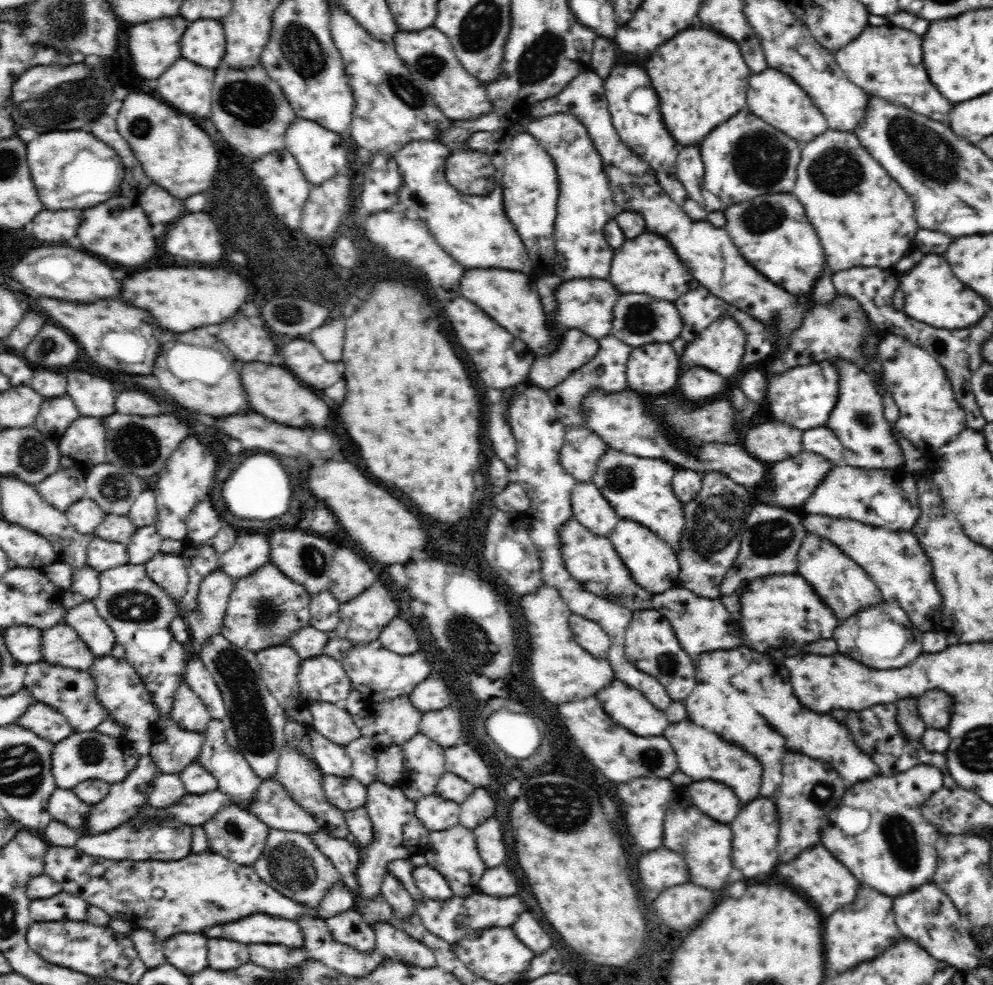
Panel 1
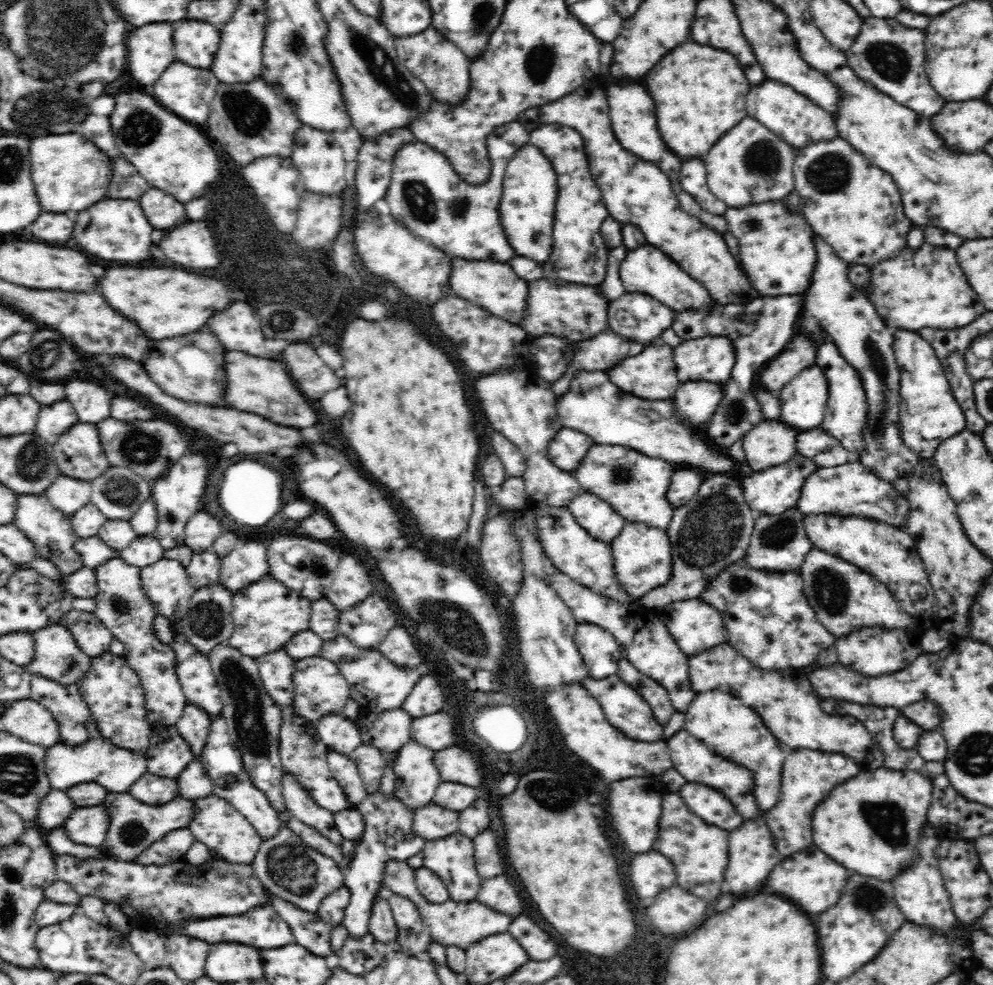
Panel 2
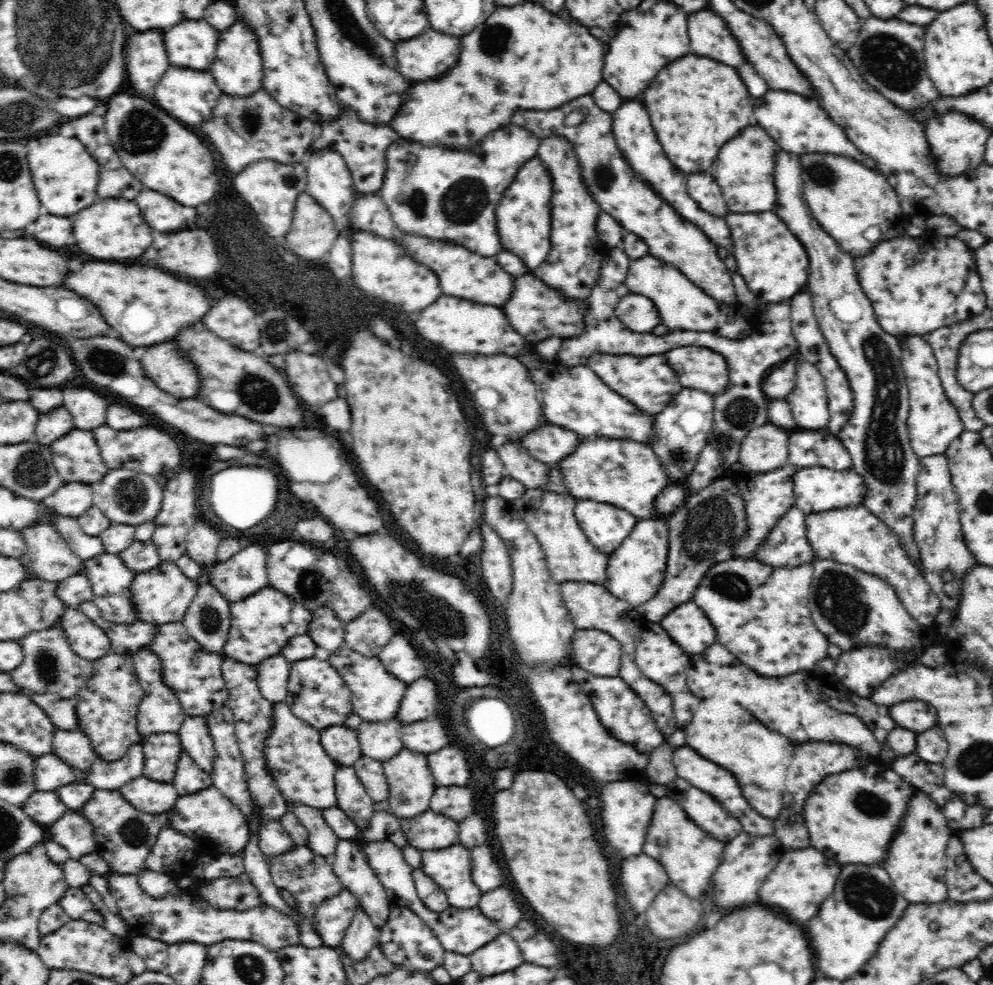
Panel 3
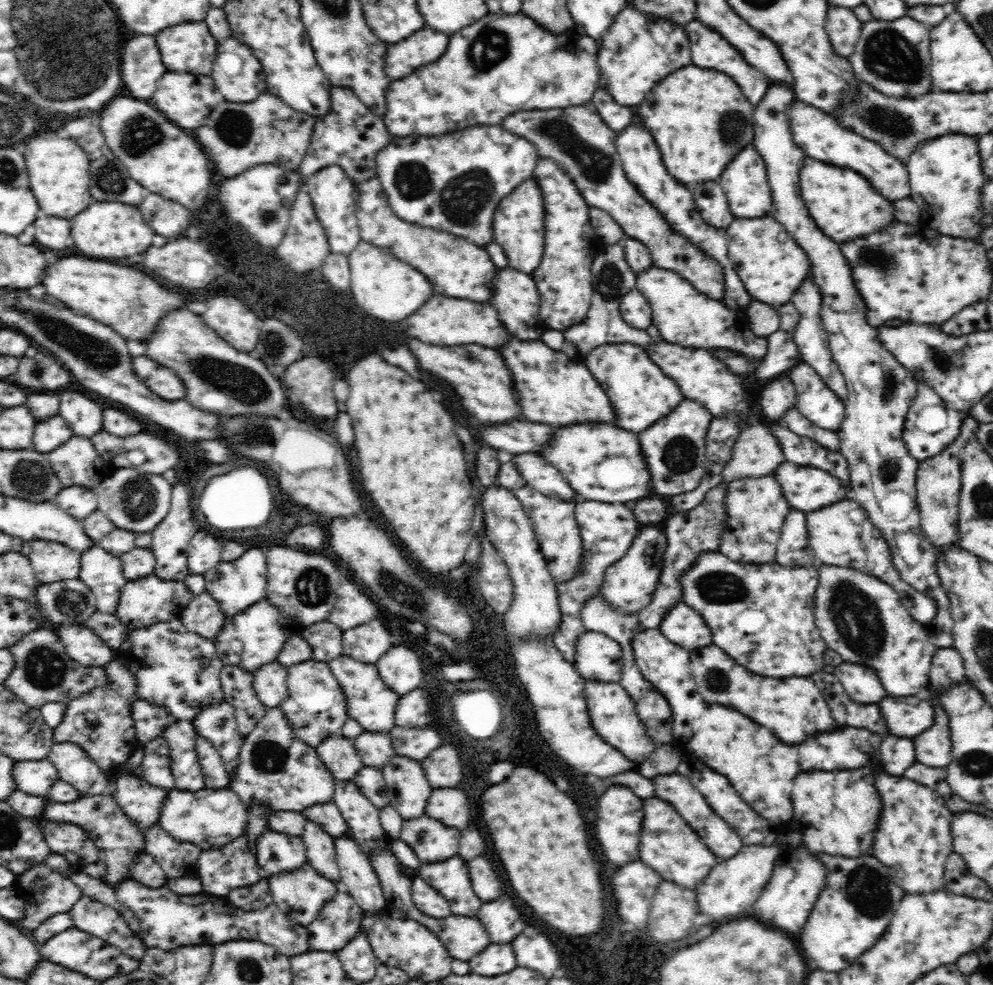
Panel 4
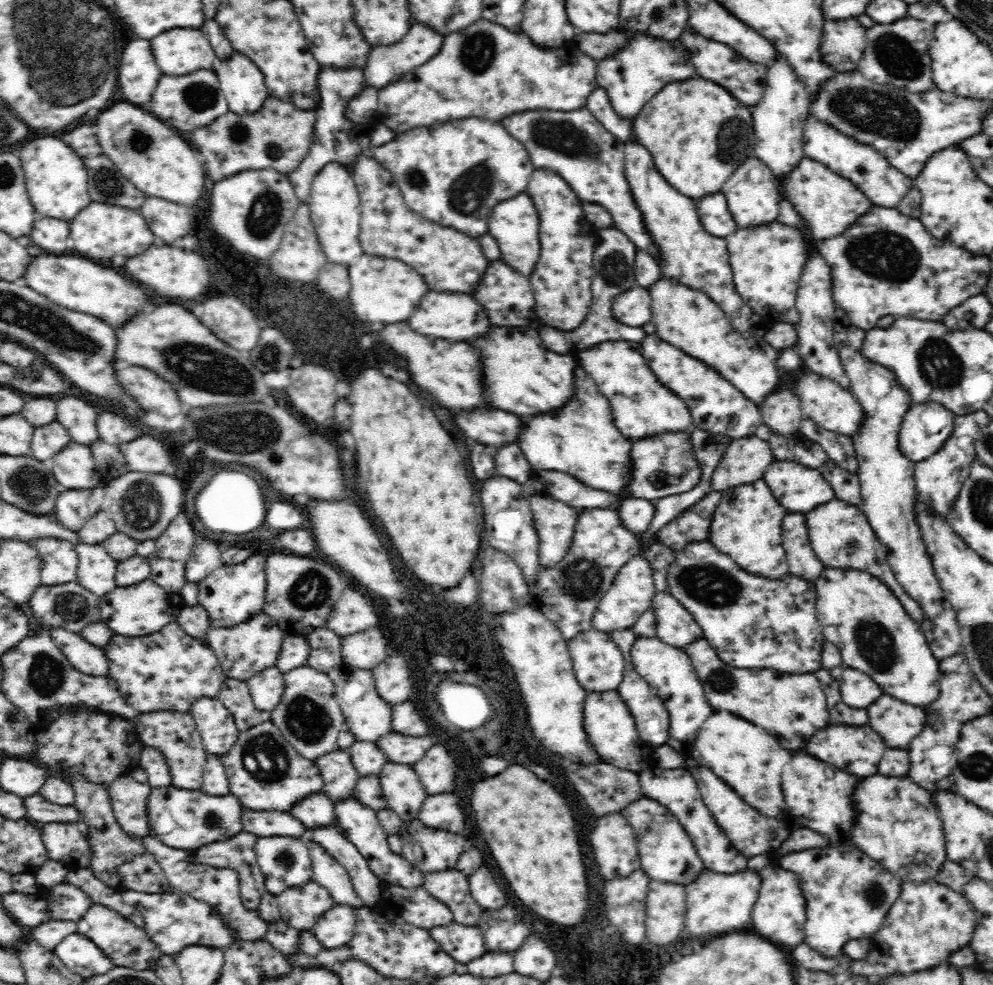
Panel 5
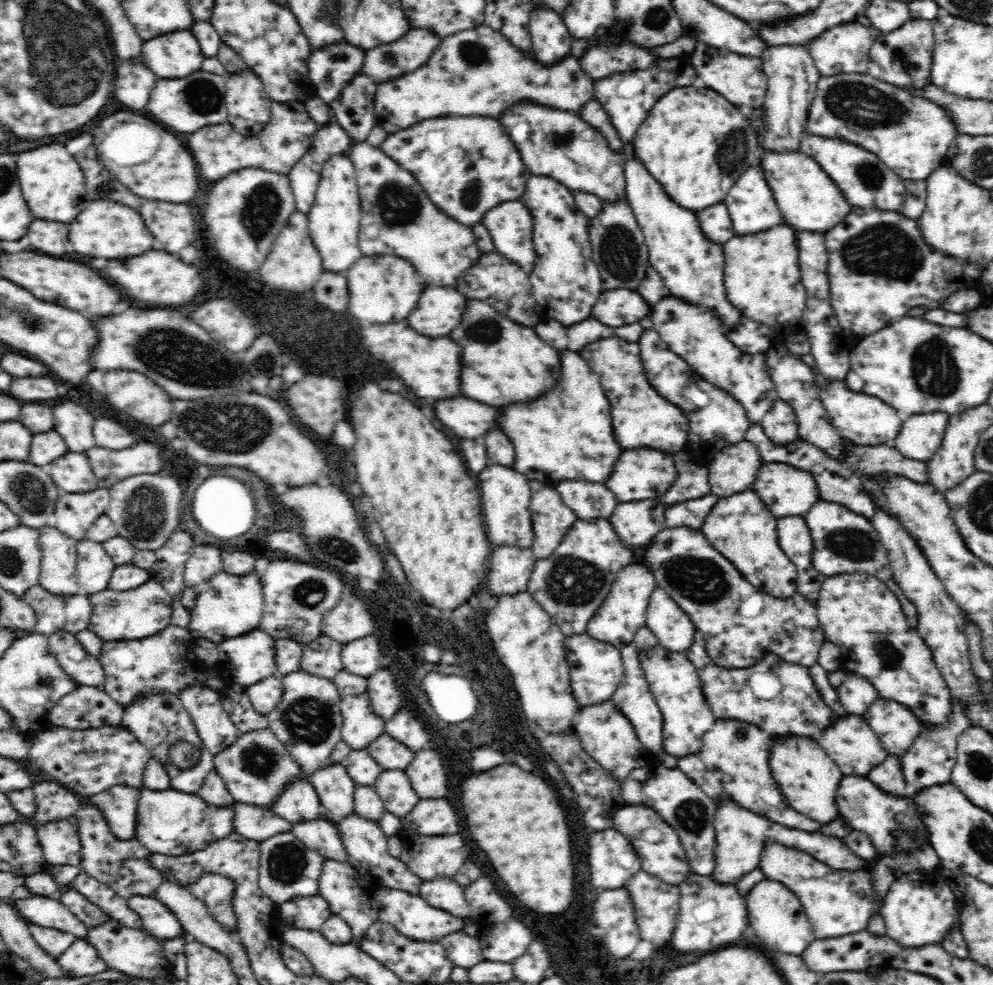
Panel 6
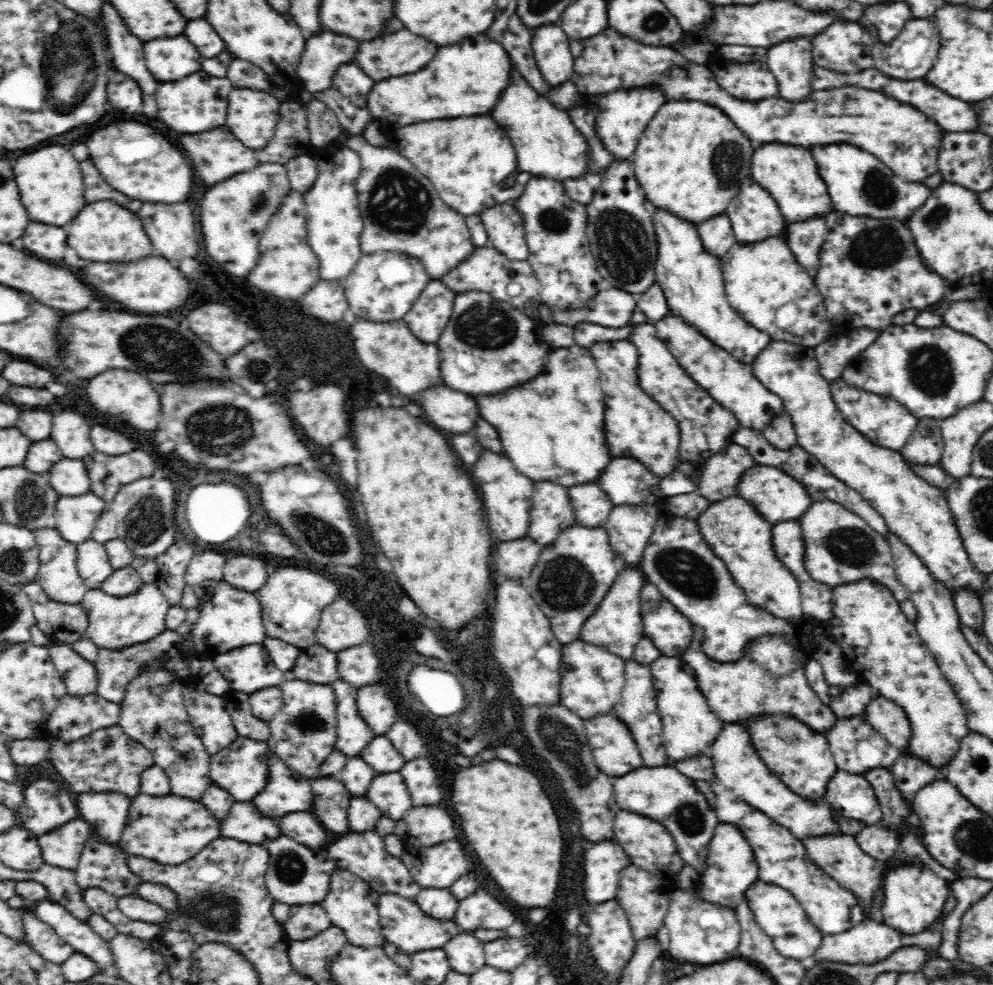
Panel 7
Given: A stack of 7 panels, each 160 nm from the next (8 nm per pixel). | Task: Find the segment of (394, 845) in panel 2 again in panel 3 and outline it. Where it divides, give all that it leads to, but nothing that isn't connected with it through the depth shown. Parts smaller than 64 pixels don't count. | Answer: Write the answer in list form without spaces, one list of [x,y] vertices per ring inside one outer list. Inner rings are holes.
[[[377,807],[371,816],[369,829],[362,833],[365,842],[370,840],[386,840],[402,848],[408,842],[406,837],[404,837],[404,833],[400,831],[401,819],[388,812],[388,809]],[[358,907],[354,922],[346,930],[345,938],[340,944],[344,956],[353,962],[364,962],[370,951],[376,946],[379,937],[379,928],[376,927],[363,910]]]

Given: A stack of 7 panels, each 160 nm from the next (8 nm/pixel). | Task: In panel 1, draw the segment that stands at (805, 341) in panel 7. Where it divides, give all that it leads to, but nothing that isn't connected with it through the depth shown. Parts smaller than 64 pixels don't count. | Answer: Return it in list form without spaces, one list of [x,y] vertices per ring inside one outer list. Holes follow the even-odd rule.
[[[790,193],[755,196],[737,205],[725,206],[726,230],[742,256],[768,280],[791,295],[811,292],[825,264],[824,247],[807,219],[802,203]]]

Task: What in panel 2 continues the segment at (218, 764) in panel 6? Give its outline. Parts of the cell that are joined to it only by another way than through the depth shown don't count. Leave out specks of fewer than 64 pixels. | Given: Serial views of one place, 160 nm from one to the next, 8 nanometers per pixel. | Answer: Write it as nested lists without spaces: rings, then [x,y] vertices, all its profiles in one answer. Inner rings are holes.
[[[291,706],[281,708],[282,724],[280,726],[280,738],[278,754],[283,774],[290,773],[314,799],[314,802],[323,809],[336,813],[348,809],[348,801],[344,797],[342,787],[330,772],[327,752],[329,748],[319,739],[316,725],[294,713]]]

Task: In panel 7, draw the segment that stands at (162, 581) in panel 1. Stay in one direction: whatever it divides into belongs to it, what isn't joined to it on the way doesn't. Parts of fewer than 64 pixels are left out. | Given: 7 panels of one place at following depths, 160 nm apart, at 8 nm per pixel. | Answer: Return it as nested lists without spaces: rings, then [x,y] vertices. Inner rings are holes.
[[[156,583],[143,584],[138,592],[123,597],[110,596],[100,589],[90,589],[84,595],[81,605],[88,617],[85,638],[90,639],[99,649],[108,650],[145,643],[162,634],[167,629],[165,618],[171,607]]]

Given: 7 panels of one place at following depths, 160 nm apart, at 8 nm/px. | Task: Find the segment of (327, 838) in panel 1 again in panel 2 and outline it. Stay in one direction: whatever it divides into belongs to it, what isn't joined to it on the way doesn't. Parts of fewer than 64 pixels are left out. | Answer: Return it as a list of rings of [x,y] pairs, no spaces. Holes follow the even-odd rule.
[[[291,818],[290,820],[286,820],[284,826],[294,832],[294,834],[302,839],[307,846],[316,849],[318,852],[321,852],[330,858],[333,858],[339,867],[346,870],[348,864],[346,864],[346,857],[342,855],[339,845],[332,843],[332,841],[322,836],[322,833],[310,827],[310,825],[300,822],[298,819]]]

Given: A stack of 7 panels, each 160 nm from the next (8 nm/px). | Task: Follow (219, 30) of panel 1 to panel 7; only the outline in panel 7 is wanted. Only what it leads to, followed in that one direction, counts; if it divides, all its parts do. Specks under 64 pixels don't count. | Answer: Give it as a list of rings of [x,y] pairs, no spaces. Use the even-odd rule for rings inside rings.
[[[160,38],[144,44],[146,66],[160,82],[180,80],[200,71],[202,56],[188,38]]]

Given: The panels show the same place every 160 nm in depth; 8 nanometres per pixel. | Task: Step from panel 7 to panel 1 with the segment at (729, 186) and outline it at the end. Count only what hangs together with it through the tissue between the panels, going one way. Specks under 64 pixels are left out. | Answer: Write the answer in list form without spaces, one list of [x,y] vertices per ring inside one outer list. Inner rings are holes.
[[[704,28],[682,30],[646,62],[646,72],[660,100],[664,124],[678,144],[702,144],[702,140],[730,116],[746,108],[750,70],[738,44]]]

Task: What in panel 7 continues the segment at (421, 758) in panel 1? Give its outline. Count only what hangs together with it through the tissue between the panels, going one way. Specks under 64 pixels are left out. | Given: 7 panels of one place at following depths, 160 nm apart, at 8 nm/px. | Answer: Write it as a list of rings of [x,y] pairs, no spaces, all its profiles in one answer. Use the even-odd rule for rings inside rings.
[[[399,771],[376,775],[365,796],[382,811],[382,816],[395,821],[402,820],[412,808],[408,787]]]

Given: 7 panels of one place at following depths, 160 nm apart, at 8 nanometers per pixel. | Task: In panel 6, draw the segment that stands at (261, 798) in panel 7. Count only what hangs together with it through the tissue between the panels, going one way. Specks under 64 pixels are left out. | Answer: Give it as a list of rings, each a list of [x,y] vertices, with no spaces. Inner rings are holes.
[[[298,778],[288,784],[290,788],[282,792],[282,796],[278,796],[278,800],[272,804],[272,810],[276,815],[291,823],[323,817],[324,807],[308,779]]]

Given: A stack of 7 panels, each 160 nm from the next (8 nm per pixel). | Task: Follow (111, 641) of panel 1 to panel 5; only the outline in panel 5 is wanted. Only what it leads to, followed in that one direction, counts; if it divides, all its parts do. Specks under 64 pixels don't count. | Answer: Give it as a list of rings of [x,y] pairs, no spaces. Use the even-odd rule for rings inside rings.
[[[62,627],[49,629],[60,651],[78,672],[90,676],[104,676],[109,670],[108,657],[104,648],[92,645],[82,639],[79,633]]]

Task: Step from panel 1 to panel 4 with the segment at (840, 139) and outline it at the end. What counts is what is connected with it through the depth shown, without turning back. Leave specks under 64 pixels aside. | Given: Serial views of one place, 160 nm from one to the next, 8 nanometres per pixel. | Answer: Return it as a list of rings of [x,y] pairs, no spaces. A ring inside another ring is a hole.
[[[810,157],[805,160],[801,172],[800,190],[804,204],[822,232],[832,240],[854,240],[856,236],[878,232],[882,226],[892,226],[896,222],[892,201],[886,200],[886,197],[872,188],[866,177],[850,169],[828,166]]]

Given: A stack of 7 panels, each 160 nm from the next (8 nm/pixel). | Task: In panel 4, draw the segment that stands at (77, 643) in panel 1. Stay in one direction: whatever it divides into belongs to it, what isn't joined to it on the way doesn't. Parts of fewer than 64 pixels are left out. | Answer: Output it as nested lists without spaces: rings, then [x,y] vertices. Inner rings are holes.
[[[50,626],[33,630],[9,649],[14,657],[14,668],[3,684],[30,708],[40,710],[49,702],[67,704],[94,689],[109,685],[109,676],[104,668],[86,667],[72,660],[55,629]]]

